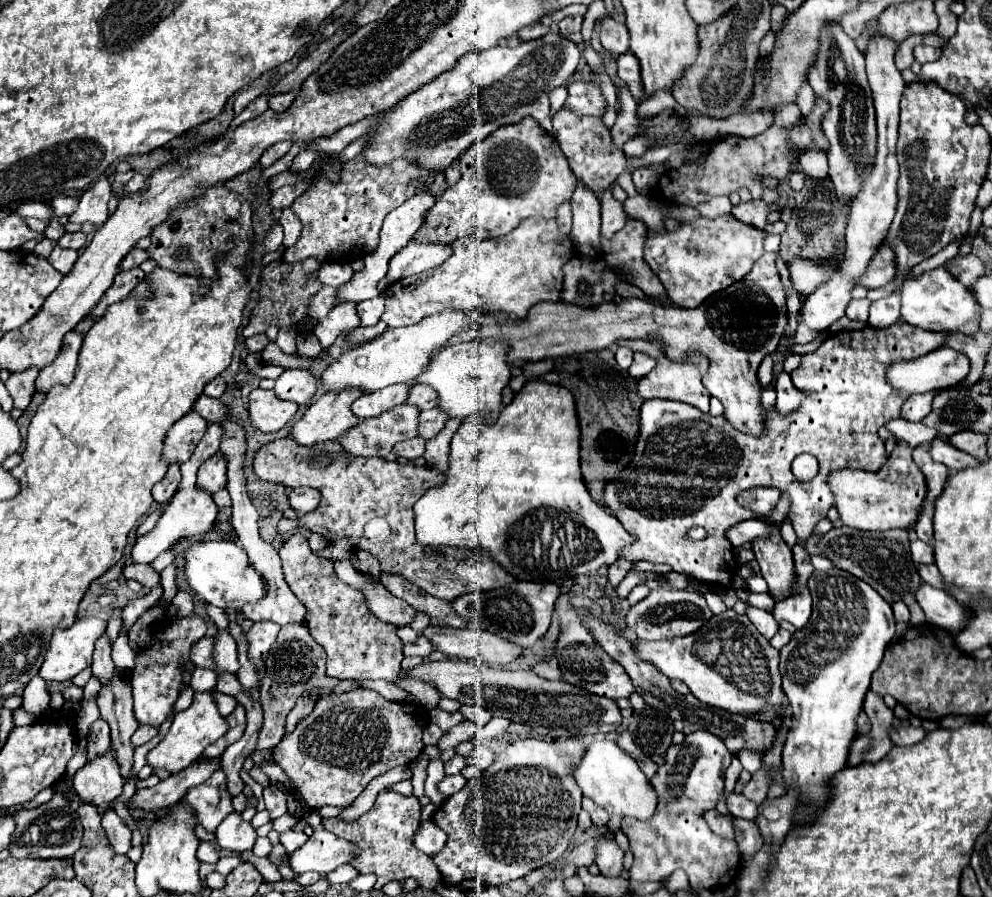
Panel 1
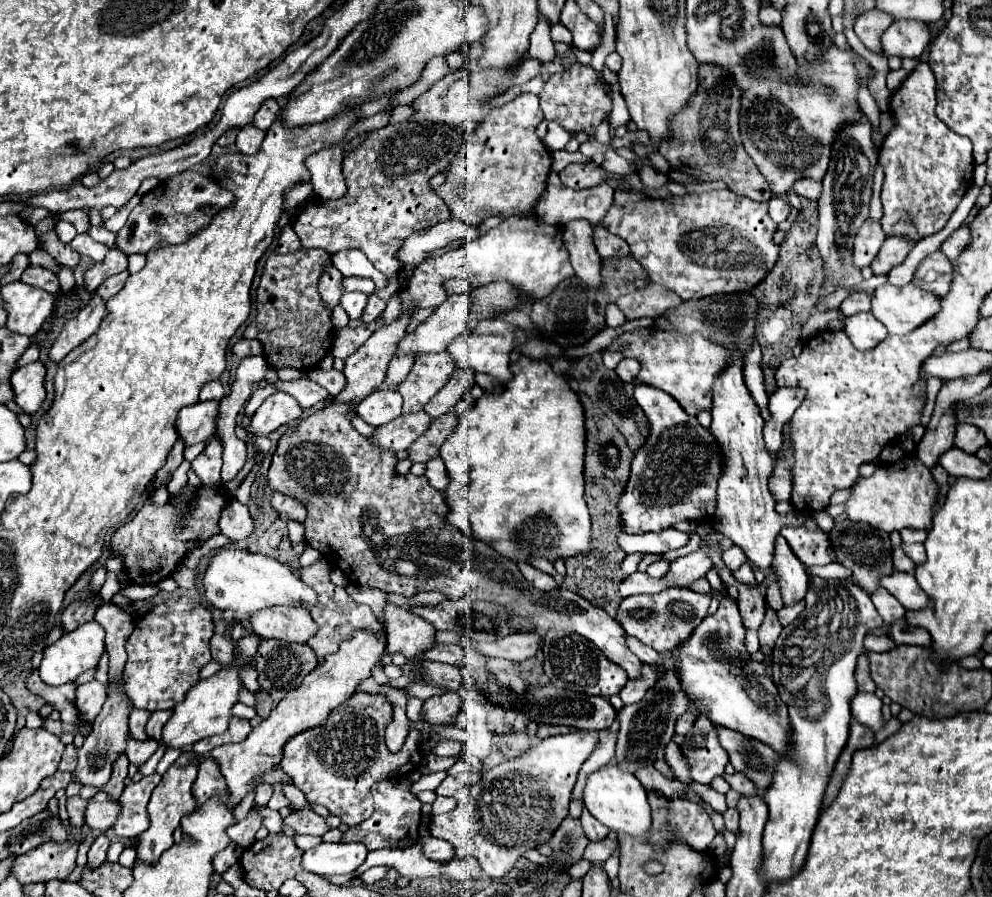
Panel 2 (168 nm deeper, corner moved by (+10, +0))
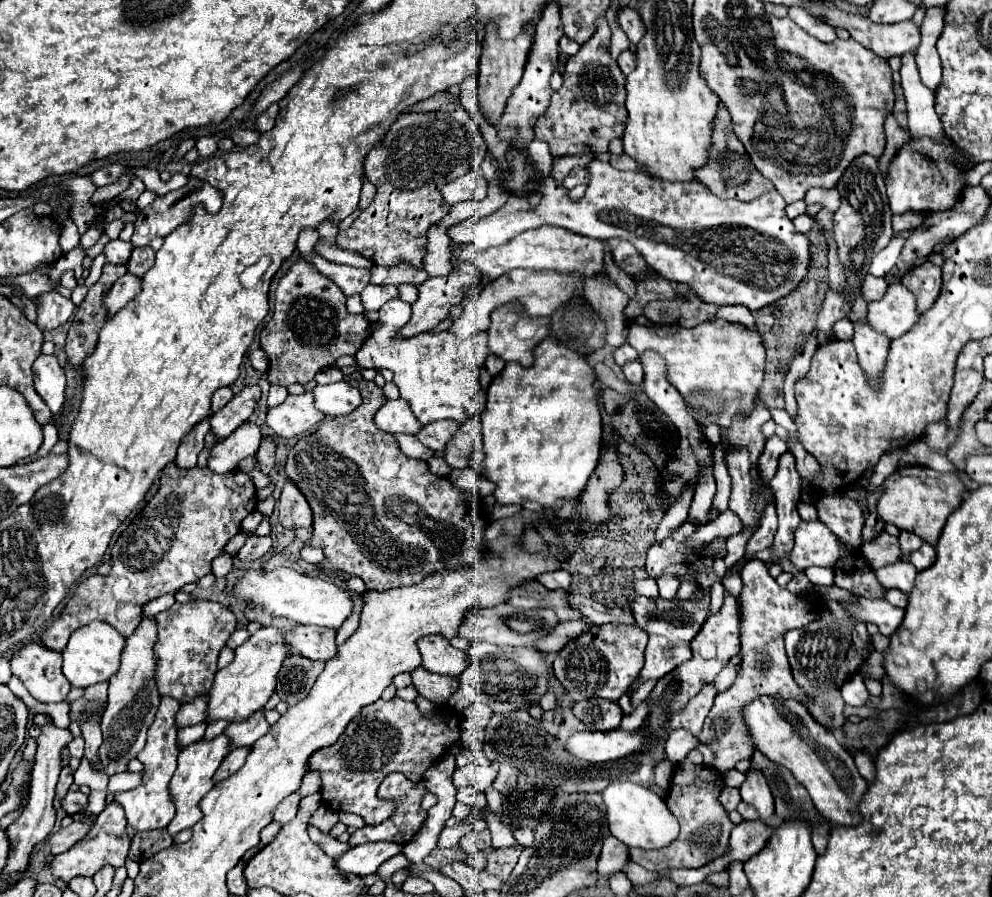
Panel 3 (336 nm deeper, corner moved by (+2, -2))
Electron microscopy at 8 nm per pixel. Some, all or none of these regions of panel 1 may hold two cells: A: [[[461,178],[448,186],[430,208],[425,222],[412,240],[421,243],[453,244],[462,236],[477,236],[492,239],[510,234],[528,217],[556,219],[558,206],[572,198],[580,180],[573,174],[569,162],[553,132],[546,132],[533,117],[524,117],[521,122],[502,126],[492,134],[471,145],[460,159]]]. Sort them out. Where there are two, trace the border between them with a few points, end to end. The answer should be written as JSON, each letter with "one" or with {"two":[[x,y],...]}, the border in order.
{"A":"one"}

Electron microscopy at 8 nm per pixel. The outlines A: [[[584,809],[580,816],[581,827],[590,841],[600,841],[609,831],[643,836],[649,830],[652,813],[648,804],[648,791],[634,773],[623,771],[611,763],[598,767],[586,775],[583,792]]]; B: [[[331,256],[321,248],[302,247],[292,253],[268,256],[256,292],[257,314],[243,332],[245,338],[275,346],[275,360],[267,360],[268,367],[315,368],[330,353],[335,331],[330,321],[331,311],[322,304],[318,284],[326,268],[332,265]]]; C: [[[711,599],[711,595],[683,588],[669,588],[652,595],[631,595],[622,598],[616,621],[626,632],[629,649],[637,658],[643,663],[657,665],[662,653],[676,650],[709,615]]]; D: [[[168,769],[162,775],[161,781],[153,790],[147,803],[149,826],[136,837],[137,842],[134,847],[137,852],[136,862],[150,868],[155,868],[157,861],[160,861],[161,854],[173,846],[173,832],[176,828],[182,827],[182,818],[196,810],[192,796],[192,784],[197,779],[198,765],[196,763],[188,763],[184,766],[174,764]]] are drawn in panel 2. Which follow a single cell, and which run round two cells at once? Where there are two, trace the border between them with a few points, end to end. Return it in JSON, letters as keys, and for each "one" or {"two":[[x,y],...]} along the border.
{"A":{"two":[[584,809],[597,820],[609,830]]},"B":"one","C":{"two":[[626,635],[628,634],[636,638],[661,653]]},"D":"one"}

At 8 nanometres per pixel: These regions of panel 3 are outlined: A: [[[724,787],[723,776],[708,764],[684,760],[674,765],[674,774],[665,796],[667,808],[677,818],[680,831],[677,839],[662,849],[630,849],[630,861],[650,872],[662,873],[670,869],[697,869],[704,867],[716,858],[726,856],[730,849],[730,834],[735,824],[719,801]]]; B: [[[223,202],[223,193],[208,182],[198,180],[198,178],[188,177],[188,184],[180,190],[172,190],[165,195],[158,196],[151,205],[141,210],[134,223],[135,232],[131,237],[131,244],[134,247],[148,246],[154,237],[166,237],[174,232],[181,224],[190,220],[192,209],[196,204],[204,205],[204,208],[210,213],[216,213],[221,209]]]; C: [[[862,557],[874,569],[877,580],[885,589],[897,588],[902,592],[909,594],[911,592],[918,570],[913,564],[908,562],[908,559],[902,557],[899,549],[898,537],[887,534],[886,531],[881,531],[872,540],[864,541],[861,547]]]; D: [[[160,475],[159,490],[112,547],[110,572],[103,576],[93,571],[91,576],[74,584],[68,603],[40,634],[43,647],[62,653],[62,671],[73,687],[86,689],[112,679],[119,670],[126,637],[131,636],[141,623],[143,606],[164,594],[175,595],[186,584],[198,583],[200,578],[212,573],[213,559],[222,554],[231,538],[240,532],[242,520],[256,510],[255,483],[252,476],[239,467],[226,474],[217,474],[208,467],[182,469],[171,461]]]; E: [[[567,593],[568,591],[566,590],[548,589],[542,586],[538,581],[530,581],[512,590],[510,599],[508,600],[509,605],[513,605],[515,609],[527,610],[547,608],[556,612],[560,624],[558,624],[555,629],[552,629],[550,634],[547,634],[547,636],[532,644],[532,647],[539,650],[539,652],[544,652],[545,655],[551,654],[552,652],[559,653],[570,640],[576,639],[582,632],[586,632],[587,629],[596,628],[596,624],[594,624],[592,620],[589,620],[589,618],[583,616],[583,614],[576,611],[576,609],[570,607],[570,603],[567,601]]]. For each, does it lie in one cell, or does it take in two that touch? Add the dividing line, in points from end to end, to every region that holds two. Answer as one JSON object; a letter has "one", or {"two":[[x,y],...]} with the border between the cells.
{"A":"one","B":"one","C":{"two":[[902,557],[892,563],[874,569]]},"D":{"two":[[126,636],[105,621],[92,621],[80,627],[68,639],[62,653]]},"E":{"two":[[560,622],[582,619],[588,628]]}}

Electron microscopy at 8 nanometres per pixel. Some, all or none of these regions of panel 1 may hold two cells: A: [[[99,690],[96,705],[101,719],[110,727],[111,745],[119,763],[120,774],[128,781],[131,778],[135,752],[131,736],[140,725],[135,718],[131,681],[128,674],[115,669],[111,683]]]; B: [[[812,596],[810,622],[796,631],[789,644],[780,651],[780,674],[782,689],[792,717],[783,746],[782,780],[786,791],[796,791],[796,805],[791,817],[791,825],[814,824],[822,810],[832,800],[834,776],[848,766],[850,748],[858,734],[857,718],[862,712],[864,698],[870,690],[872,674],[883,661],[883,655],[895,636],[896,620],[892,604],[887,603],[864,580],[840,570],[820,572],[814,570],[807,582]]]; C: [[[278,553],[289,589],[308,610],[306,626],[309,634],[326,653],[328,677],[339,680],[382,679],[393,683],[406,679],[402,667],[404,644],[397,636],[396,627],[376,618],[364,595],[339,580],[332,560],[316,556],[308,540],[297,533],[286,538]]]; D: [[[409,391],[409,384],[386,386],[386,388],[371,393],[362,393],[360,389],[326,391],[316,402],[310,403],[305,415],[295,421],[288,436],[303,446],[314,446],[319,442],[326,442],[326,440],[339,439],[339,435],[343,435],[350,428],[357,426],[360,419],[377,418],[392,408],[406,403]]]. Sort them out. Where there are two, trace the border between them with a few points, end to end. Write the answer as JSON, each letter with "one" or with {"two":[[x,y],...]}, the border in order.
{"A":"one","B":"one","C":"one","D":{"two":[[362,394],[350,405],[351,410],[360,418]]}}

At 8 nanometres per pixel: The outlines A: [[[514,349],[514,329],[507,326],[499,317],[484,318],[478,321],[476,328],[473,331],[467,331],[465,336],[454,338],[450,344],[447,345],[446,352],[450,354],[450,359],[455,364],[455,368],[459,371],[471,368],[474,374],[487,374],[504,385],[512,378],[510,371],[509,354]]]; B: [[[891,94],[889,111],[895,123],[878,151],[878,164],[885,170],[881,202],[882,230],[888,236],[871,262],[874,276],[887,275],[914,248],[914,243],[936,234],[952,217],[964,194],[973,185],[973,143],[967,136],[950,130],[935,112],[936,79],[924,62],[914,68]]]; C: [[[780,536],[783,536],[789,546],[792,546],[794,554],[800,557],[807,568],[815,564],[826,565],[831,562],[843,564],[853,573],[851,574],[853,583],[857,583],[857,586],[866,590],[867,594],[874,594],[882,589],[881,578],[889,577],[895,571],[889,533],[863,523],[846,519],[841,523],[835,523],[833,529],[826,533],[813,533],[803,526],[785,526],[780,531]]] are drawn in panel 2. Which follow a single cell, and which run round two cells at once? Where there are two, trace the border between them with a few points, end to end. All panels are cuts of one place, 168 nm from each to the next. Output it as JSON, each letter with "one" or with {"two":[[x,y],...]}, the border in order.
{"A":"one","B":{"two":[[888,237],[890,235],[900,235],[913,243]]},"C":{"two":[[826,533],[831,547],[835,561]]}}

